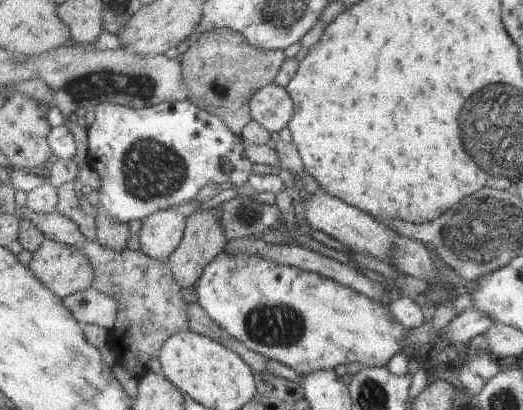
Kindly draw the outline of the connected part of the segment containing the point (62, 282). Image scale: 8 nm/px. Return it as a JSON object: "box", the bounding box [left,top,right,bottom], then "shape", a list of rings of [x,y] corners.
{"box":[29,239,96,299],"shape":[[[47,239],[45,244],[33,254],[33,260],[29,264],[29,268],[51,289],[57,293],[61,298],[66,299],[72,297],[75,293],[80,293],[91,289],[96,282],[96,266],[90,261],[89,255],[82,251],[79,247],[66,245],[61,241],[54,241]]]}

